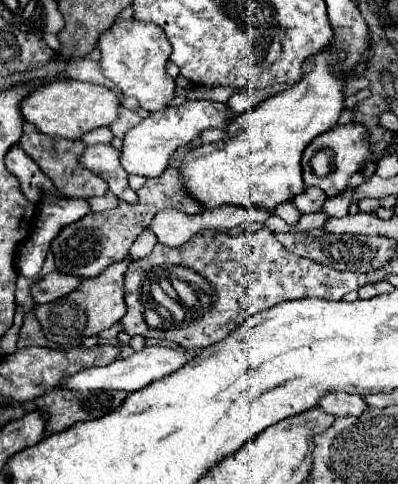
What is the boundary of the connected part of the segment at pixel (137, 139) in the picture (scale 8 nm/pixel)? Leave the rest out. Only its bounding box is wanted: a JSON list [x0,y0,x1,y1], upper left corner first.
[121,101,231,177]

